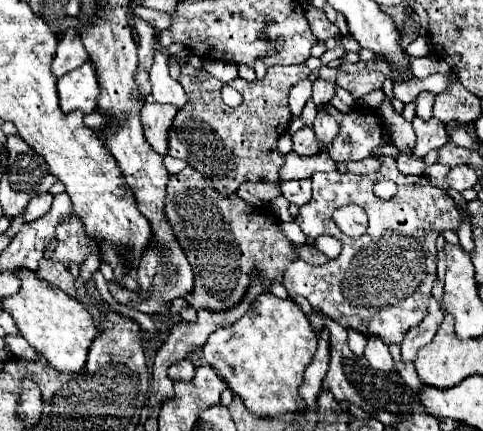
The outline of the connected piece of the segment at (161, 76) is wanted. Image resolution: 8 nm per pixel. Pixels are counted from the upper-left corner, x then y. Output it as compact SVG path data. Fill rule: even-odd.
M178 43L172 44L172 47L168 47L168 49L156 49L154 57L152 57L152 67L148 71L148 77L152 83L152 97L158 103L172 103L178 109L184 107L188 97L186 97L182 85L168 75L168 59L185 49L186 47L178 45Z

